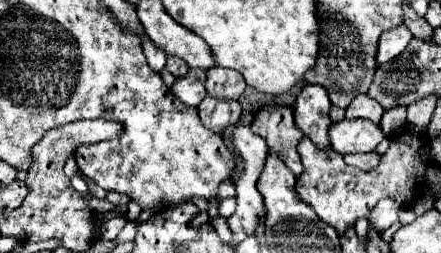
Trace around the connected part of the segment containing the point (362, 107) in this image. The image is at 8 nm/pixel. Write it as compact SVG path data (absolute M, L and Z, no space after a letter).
M367 95L355 97L347 107L347 119L369 119L373 123L379 123L381 115L383 115L383 107Z

